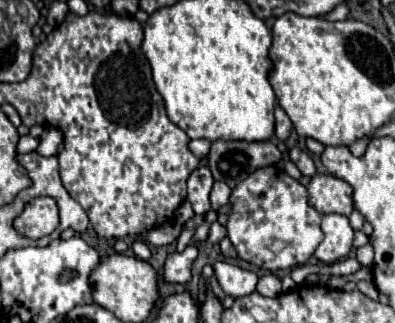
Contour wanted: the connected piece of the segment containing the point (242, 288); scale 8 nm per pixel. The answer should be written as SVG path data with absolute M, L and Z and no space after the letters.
M215 262L213 270L215 270L215 278L225 294L241 298L241 296L255 292L259 276L253 270L245 270L231 262Z

